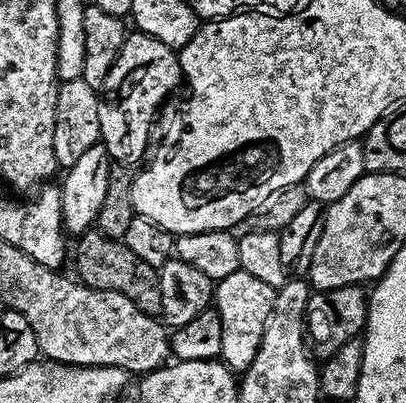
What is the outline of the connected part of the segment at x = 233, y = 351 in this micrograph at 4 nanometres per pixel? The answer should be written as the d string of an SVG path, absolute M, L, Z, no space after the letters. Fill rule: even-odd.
M237 269L221 281L216 282L213 290L212 304L222 320L222 349L220 360L234 371L244 371L251 367L255 351L263 339L263 327L271 315L274 290L267 283L247 275L247 271Z

